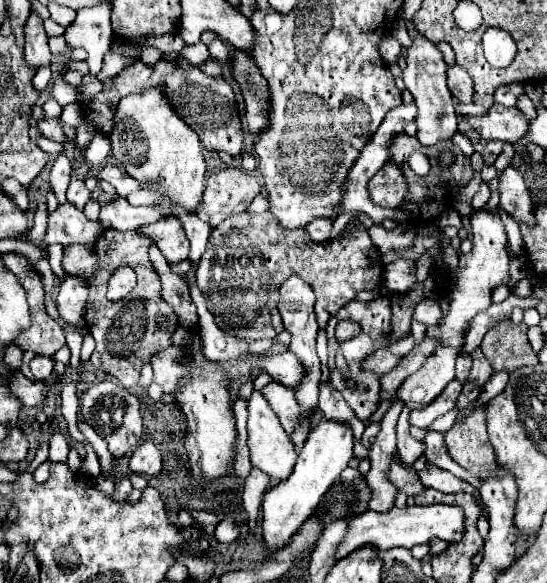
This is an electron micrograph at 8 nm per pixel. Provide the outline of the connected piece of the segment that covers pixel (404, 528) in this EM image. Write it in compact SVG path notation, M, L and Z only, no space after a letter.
M408 505L408 507L404 507L404 509L398 509L398 507L392 507L388 513L376 513L376 511L366 511L366 513L362 513L360 517L356 517L354 521L352 521L352 525L348 527L348 537L344 537L344 545L340 545L340 555L336 553L336 559L338 557L344 557L344 553L352 553L352 549L358 549L360 545L376 545L376 549L380 549L380 551L388 551L388 549L392 549L392 547L404 547L404 549L412 549L414 545L422 545L422 543L430 543L432 539L442 539L442 541L448 541L448 543L452 543L452 541L460 541L462 537L464 537L464 533L466 533L466 515L464 515L464 511L458 507L458 505Z

